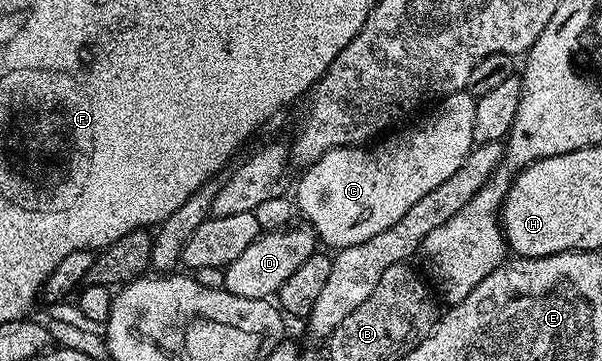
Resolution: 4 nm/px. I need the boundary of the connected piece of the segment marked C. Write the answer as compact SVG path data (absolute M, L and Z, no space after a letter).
M467 89L455 91L439 100L433 106L436 108L421 123L406 128L404 132L393 130L389 139L381 138L372 145L377 147L372 147L369 151L364 145L339 147L330 149L322 157L318 157L318 161L307 164L303 168L304 176L296 183L294 202L299 214L308 218L305 219L307 226L315 231L317 240L325 248L332 247L328 249L362 245L362 241L378 237L382 229L390 229L394 221L402 221L410 205L442 185L442 181L446 181L452 174L458 173L474 146L472 137L476 101L477 96L471 95Z

